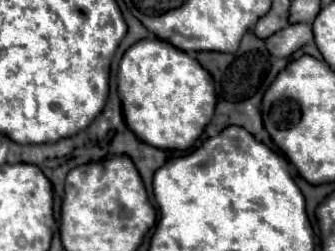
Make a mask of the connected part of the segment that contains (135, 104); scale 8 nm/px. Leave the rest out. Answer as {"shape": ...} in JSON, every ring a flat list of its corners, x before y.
{"shape":[[159,38,133,44,121,58,119,98,127,126,139,140,163,150,187,150,213,118,215,88,209,72,187,52]]}

